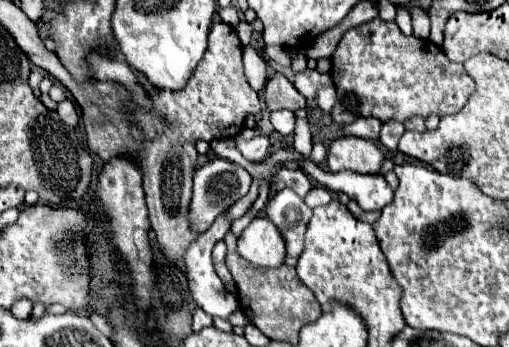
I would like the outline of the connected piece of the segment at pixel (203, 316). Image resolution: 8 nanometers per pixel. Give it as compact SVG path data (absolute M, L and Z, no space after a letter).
M196 309L194 311L194 331L200 331L204 327L210 327L212 325L212 317L208 313L204 313L202 309Z

